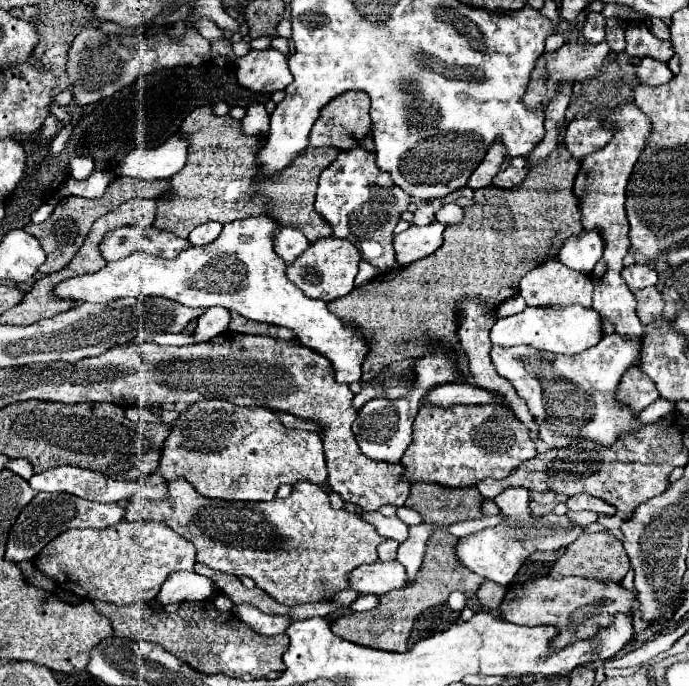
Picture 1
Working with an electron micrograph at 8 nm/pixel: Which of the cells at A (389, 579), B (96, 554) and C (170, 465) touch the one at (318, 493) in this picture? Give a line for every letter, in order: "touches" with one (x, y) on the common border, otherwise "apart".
A: touches (357, 567)
B: touches (170, 529)
C: touches (217, 497)

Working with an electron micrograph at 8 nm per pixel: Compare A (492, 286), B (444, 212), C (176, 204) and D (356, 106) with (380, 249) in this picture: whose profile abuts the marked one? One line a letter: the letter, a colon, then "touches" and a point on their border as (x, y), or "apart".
A: touches (391, 271)
B: apart
C: touches (316, 192)
D: touches (349, 148)

